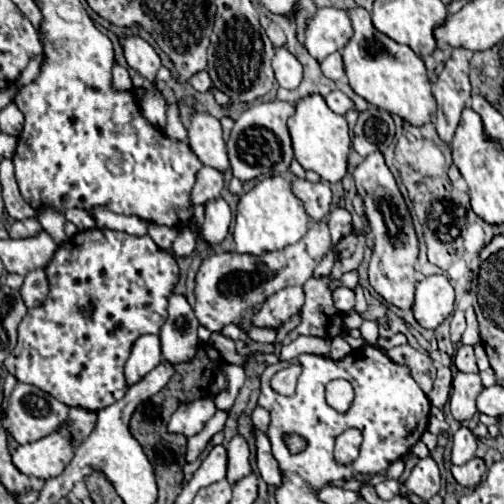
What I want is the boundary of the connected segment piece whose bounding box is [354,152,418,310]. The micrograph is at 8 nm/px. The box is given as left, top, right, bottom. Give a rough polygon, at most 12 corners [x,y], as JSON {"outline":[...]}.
{"outline":[[382,152],[354,170],[374,234],[370,286],[414,304],[418,240]]}

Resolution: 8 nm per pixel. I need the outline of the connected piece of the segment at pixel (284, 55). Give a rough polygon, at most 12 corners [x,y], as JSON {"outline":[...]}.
{"outline":[[286,48],[272,66],[280,88],[298,88],[302,64]]}

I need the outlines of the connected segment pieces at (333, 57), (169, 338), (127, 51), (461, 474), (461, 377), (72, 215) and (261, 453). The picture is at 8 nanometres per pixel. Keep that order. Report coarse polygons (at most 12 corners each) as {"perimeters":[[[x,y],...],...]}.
{"perimeters":[[[340,52],[320,62],[322,74],[330,80],[344,78]],[[182,294],[168,298],[160,330],[162,356],[170,364],[194,358],[198,320]],[[126,36],[128,66],[148,82],[162,66],[160,56],[140,36]],[[482,458],[452,466],[452,476],[460,486],[476,488],[486,474]],[[456,374],[450,412],[458,422],[476,414],[480,374]],[[80,208],[66,210],[64,218],[80,232],[94,228],[94,220]],[[254,428],[256,464],[266,484],[278,486],[278,462],[262,430]]]}

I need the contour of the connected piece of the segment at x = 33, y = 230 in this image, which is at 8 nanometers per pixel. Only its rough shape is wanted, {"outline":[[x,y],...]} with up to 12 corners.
{"outline":[[36,218],[12,224],[10,238],[28,238],[40,232]]}

